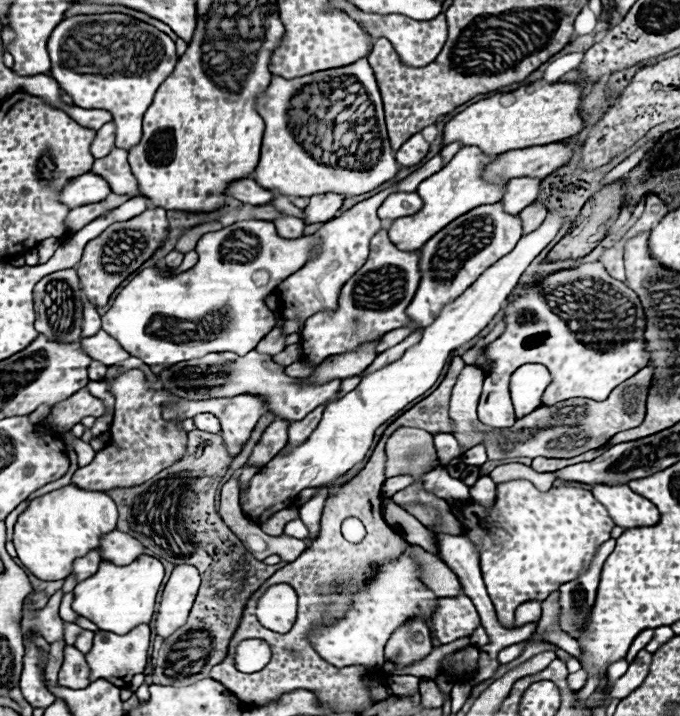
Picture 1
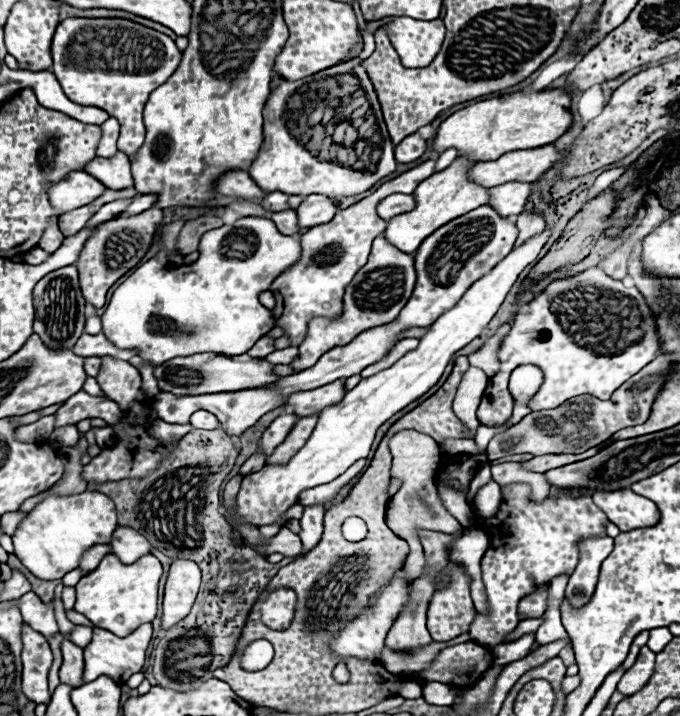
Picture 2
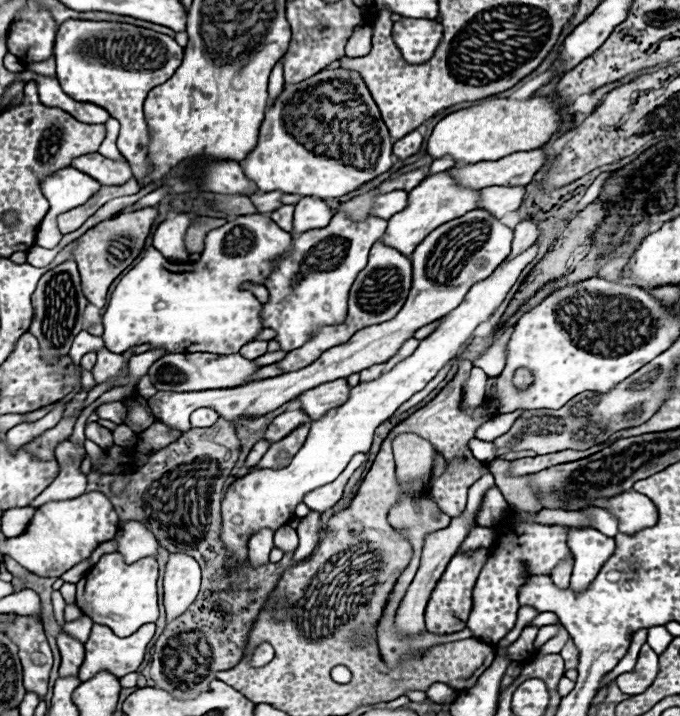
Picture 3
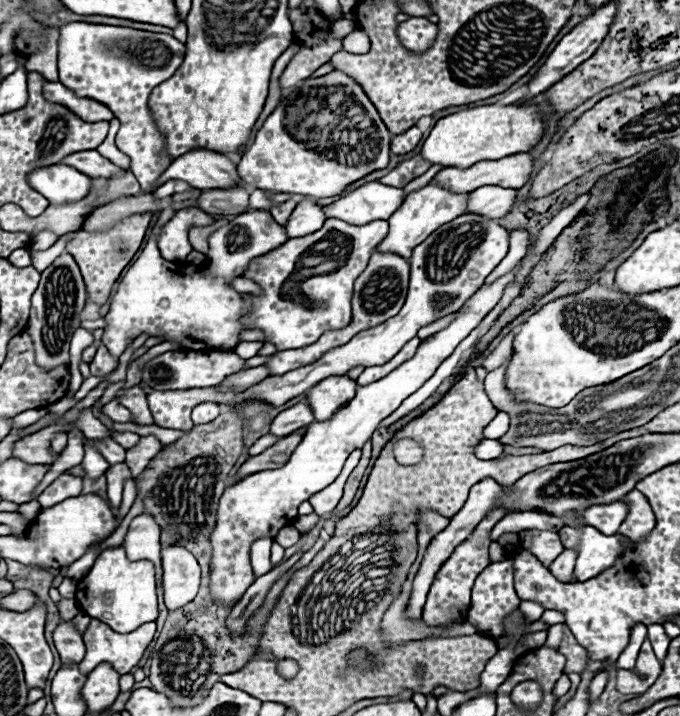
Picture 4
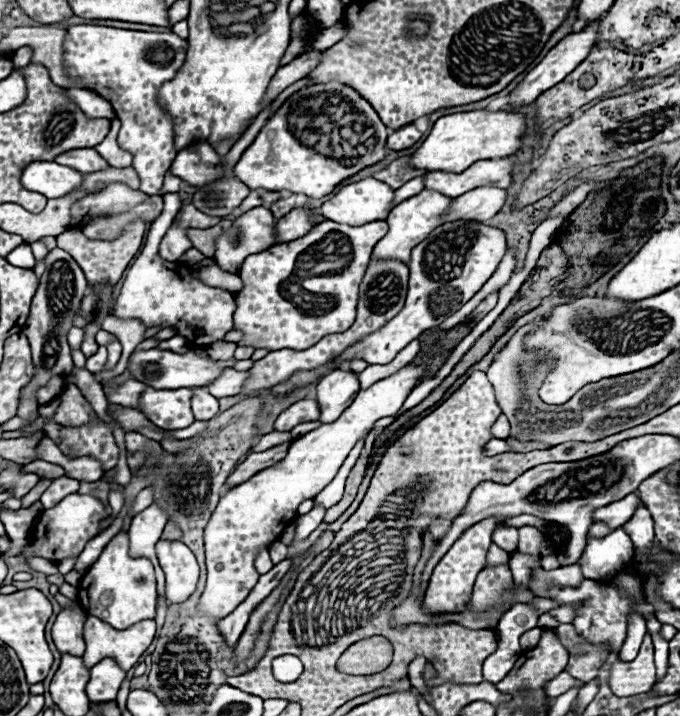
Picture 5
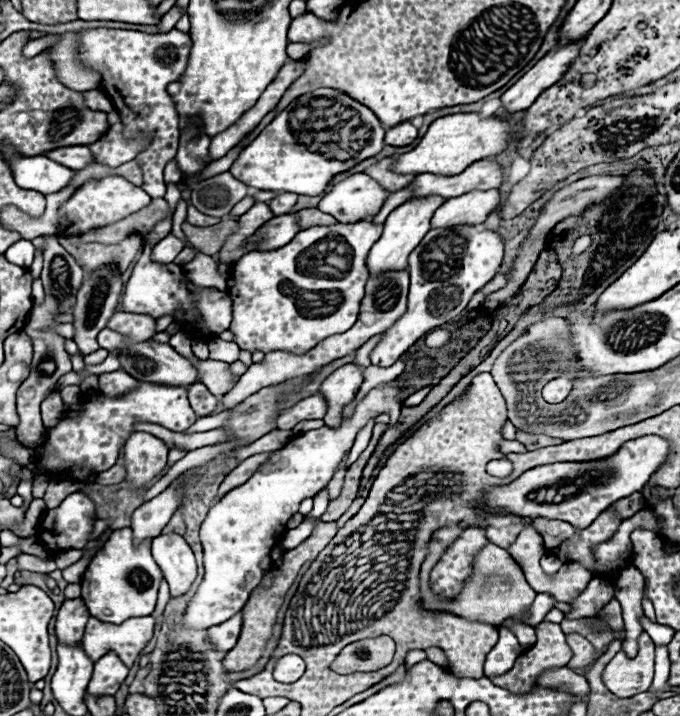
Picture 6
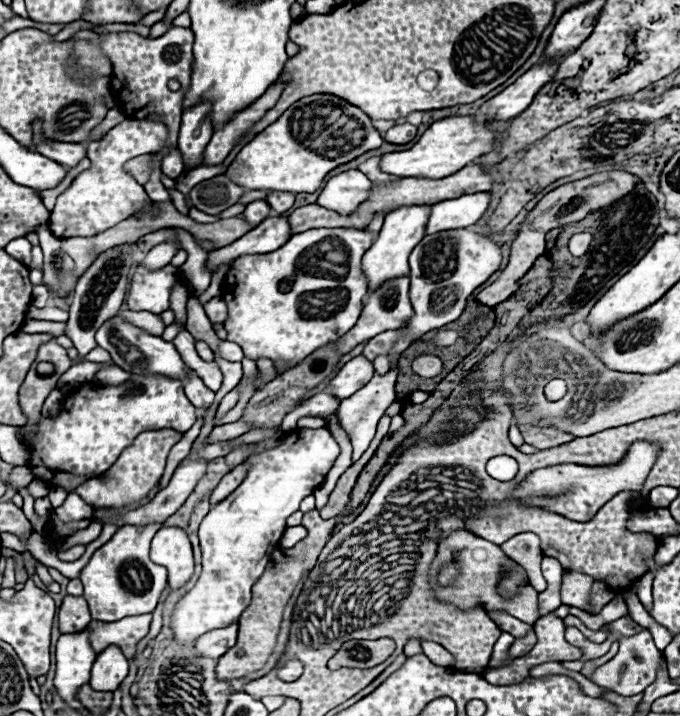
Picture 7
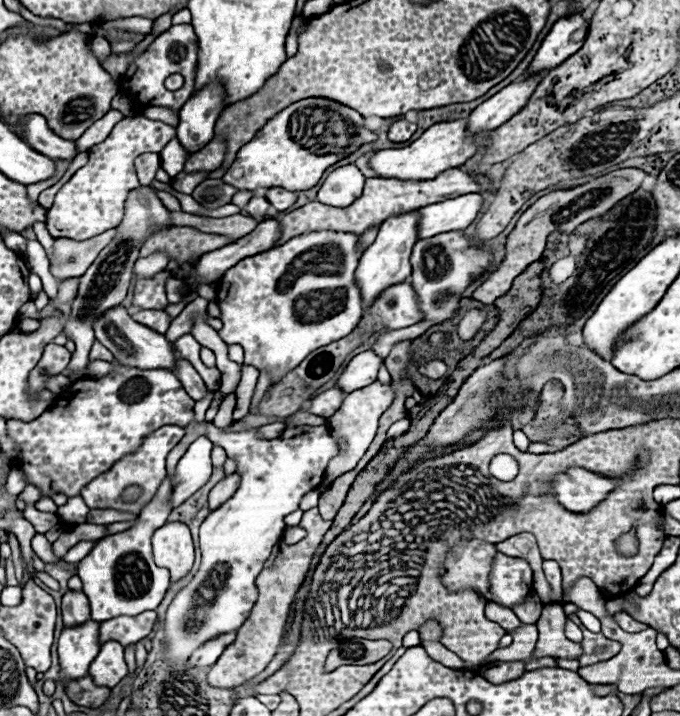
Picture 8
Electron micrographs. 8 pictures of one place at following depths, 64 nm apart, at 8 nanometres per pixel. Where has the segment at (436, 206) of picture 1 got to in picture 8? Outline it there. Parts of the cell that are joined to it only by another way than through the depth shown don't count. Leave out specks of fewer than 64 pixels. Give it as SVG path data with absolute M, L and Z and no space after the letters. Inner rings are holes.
M416 210L402 214L402 216L392 216L390 220L386 220L386 224L380 226L378 230L378 238L374 240L372 246L368 246L364 250L364 254L358 260L358 268L354 272L354 282L360 288L360 298L362 298L362 308L364 312L368 312L368 308L372 306L372 302L390 286L406 282L412 266L410 266L410 252L412 246L416 244L416 224L418 224L418 214Z

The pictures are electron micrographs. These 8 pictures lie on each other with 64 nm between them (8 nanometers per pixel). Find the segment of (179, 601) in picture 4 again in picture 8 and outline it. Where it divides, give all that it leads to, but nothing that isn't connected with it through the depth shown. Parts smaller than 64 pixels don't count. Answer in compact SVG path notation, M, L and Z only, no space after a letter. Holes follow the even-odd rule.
M166 522L152 534L154 560L170 570L172 582L186 576L194 564L194 544L190 528L182 522Z

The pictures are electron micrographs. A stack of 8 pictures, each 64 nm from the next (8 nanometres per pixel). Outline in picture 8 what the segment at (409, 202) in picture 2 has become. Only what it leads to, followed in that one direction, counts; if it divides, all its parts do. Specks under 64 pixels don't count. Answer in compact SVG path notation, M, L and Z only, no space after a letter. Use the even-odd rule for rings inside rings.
M342 166L336 168L326 176L318 190L318 200L322 204L346 208L346 204L352 204L354 198L362 196L364 188L364 176L356 166Z

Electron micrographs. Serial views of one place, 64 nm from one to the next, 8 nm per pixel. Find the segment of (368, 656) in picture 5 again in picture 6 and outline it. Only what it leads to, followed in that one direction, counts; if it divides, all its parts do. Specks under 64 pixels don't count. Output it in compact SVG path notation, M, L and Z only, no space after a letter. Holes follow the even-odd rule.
M388 636L358 640L344 646L342 652L336 656L336 660L330 664L330 668L334 668L334 672L338 674L378 670L390 664L394 650L396 650L396 644Z

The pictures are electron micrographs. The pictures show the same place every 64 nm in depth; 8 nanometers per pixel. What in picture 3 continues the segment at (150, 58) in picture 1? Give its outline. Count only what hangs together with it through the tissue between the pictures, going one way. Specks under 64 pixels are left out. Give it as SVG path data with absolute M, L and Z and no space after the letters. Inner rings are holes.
M66 20L60 24L54 44L56 54L56 78L62 80L62 88L66 94L70 94L74 100L80 102L92 102L110 112L112 118L120 122L120 134L118 134L118 150L128 160L132 174L136 180L144 180L152 166L148 160L148 144L150 144L150 130L144 118L144 100L152 88L166 82L176 68L182 64L184 48L176 44L174 38L166 34L158 34L146 28L130 26L130 24L118 24L118 22L90 22L90 20Z

